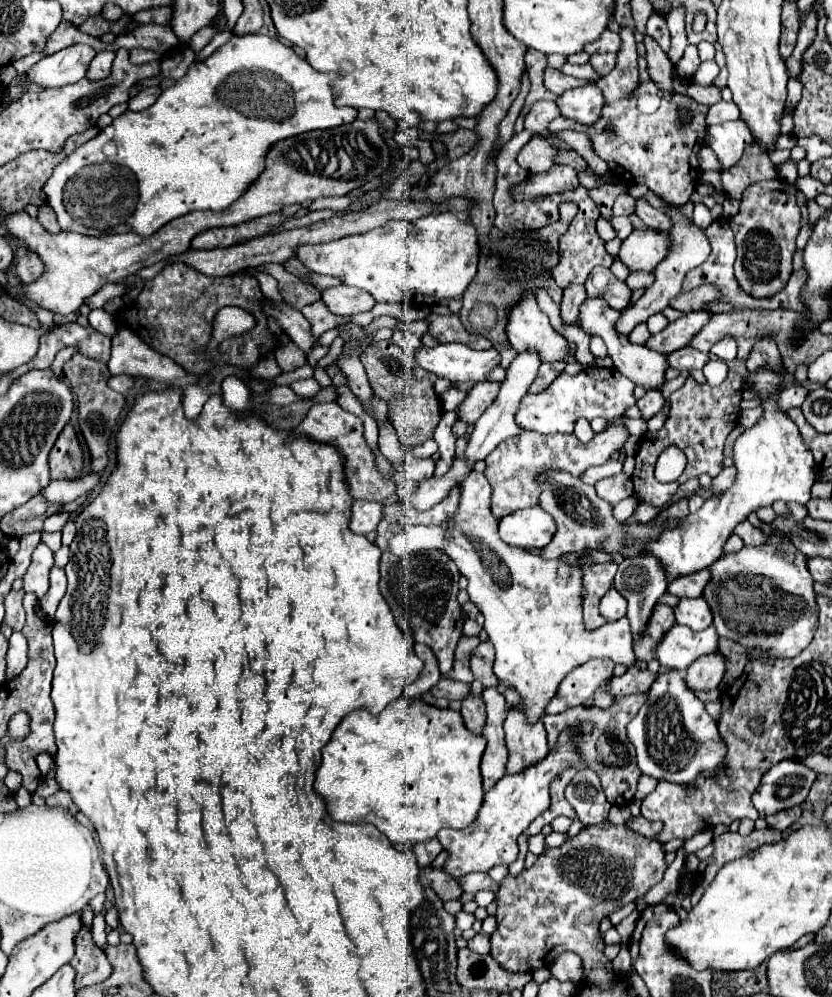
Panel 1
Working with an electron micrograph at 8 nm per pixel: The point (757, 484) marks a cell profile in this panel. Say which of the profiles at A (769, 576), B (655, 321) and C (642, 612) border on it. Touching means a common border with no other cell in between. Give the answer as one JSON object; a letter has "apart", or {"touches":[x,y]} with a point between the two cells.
{"A":{"touches":[714,562]},"B":"apart","C":{"touches":[660,563]}}

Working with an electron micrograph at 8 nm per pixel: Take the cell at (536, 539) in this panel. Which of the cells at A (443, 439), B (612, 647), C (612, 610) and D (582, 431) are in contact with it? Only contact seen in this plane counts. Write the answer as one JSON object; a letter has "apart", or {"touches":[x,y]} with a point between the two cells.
{"A":"apart","B":{"touches":[508,542]},"C":"apart","D":"apart"}

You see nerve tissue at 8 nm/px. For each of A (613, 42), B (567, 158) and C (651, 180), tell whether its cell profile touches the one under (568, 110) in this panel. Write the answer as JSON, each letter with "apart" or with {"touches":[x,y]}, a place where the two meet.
{"A":"apart","B":"apart","C":{"touches":[583,123]}}

